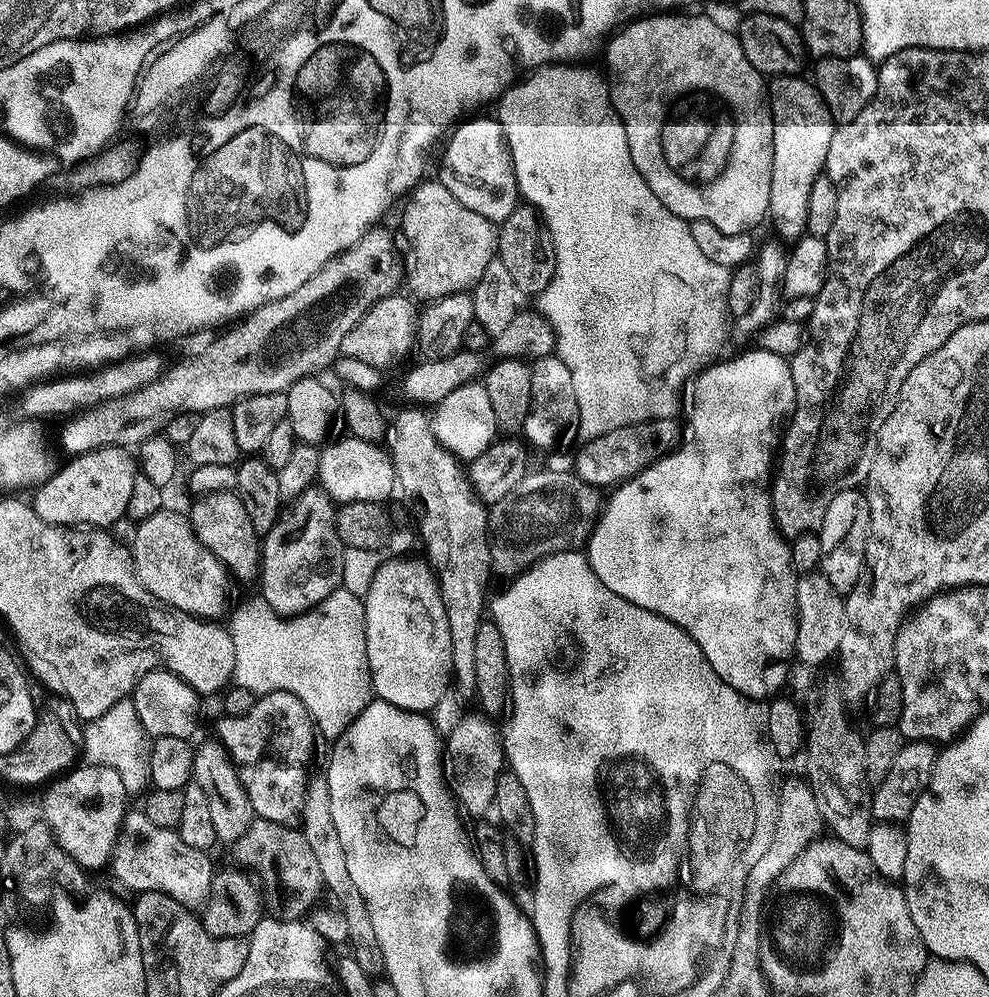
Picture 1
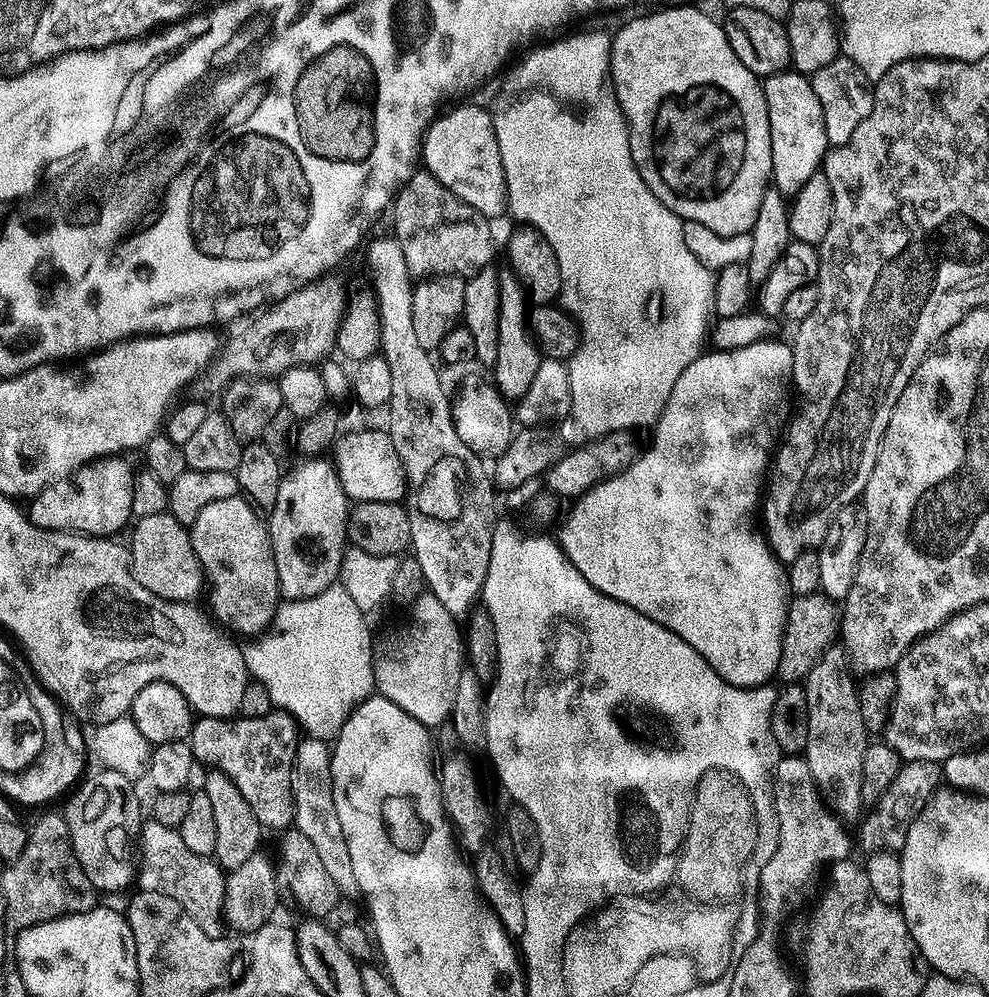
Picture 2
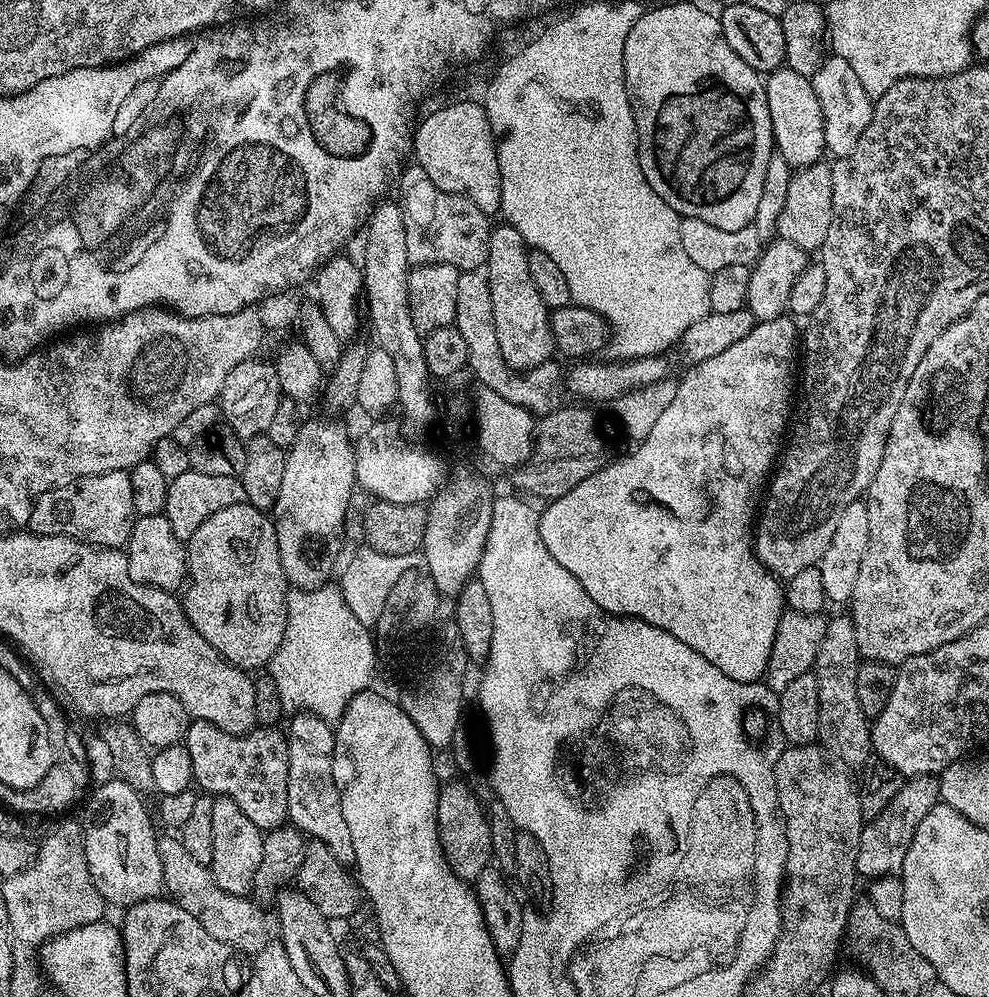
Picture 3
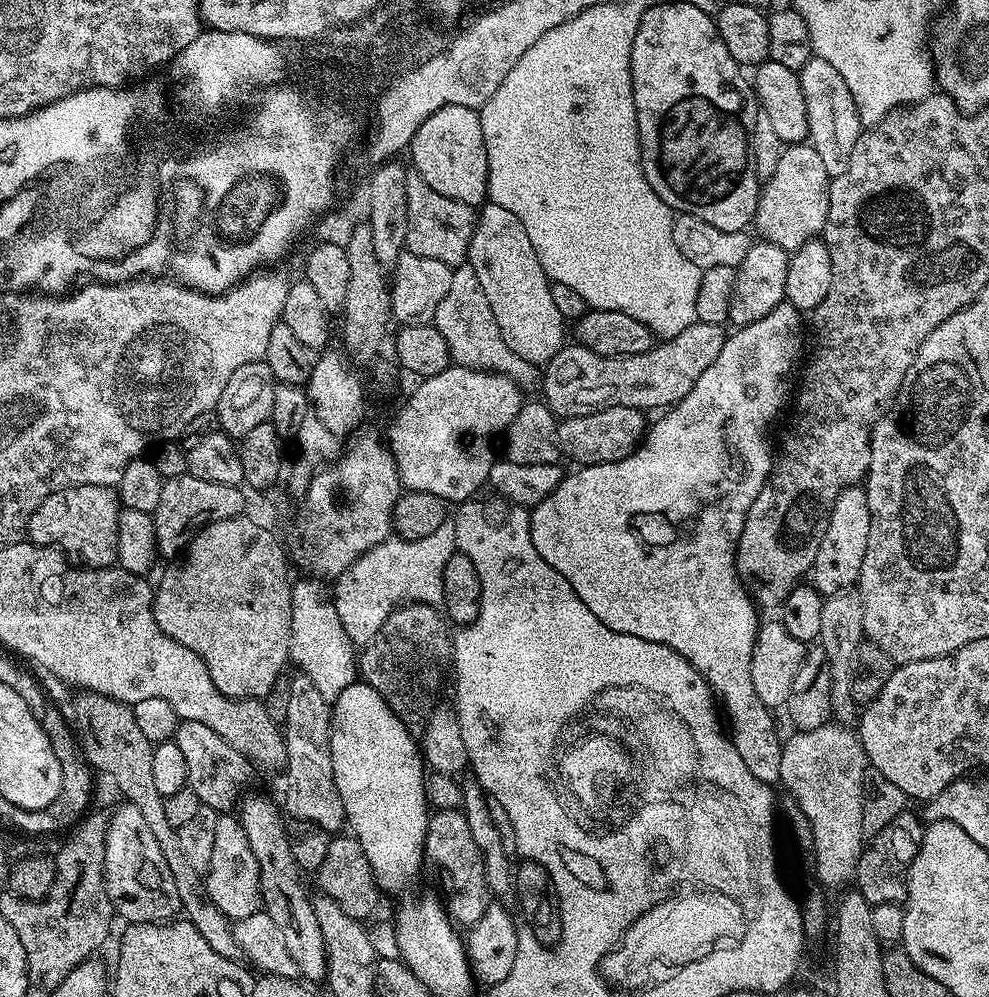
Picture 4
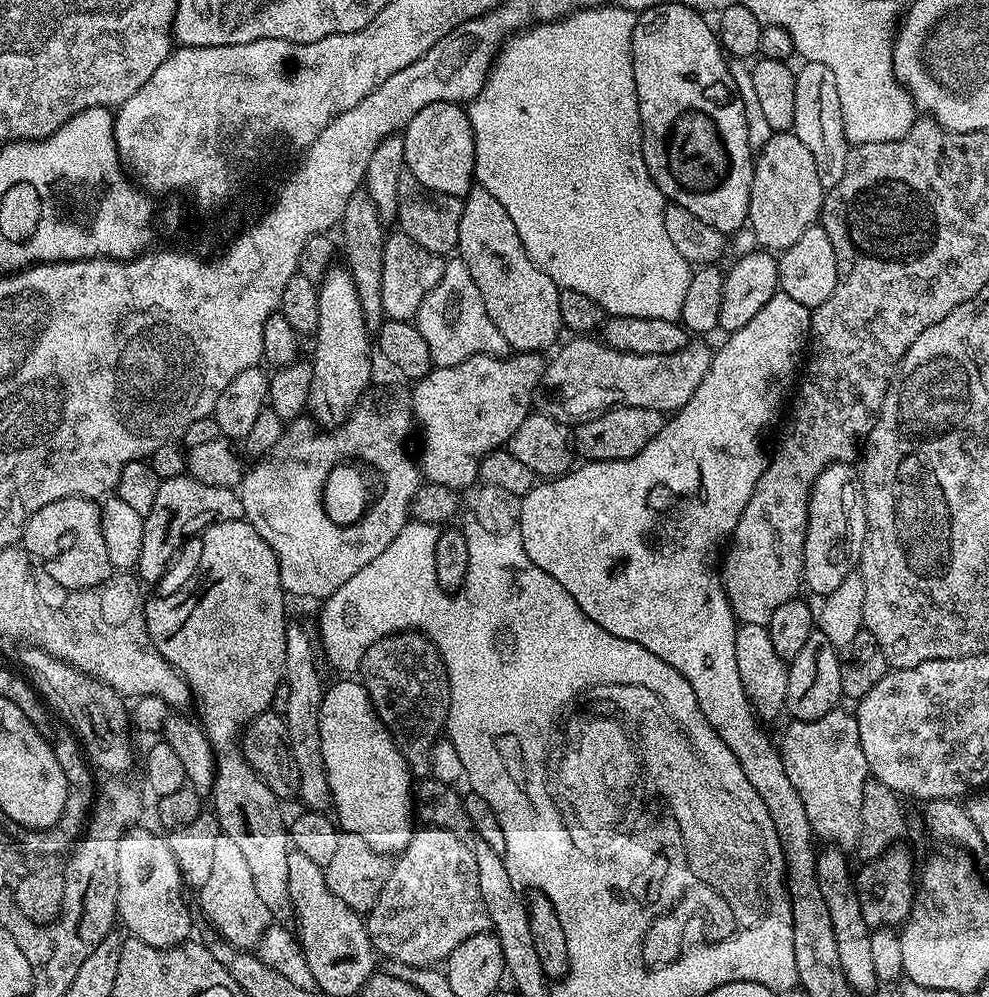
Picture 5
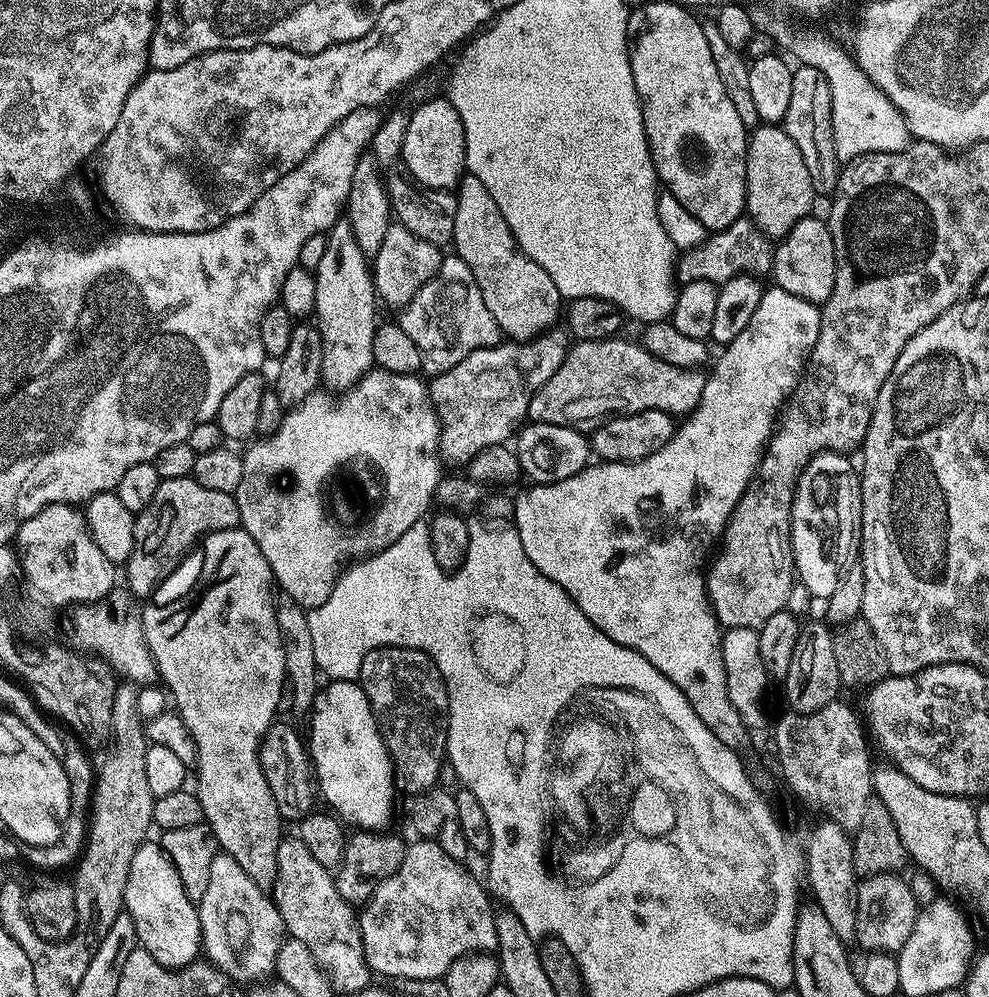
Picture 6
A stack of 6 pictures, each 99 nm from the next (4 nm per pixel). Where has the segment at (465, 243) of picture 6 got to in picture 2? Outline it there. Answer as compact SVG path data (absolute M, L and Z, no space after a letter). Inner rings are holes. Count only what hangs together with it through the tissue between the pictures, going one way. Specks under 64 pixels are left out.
M510 270L501 271L499 277L500 309L498 310L494 385L504 395L505 400L516 402L526 394L526 390L530 390L534 386L534 378L538 378L538 370L542 363L542 353L537 341L530 335L530 308L526 303L524 287Z

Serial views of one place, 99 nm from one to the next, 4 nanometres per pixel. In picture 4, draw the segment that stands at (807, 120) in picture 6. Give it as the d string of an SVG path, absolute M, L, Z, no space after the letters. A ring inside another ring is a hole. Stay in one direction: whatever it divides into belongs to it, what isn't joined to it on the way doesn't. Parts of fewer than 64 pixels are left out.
M813 55L799 74L802 94L806 98L810 145L822 158L823 165L826 166L826 174L830 177L843 174L846 171L846 162L850 162L850 154L854 154L854 146L862 131L854 98L850 90L846 90L846 82L842 82L842 74L838 74L838 70L834 70L834 66L830 66L830 62L822 58Z

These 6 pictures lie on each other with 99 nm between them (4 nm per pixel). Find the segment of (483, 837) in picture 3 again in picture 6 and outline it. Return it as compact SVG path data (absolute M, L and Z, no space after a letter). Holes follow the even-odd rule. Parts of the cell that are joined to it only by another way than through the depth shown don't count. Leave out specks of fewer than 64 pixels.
M420 838L415 842L417 844L408 844L408 852L402 858L402 866L398 866L398 870L390 874L390 878L383 880L367 904L359 909L358 927L369 973L393 976L396 980L439 981L446 974L446 970L450 970L450 966L464 956L496 952L496 912L494 907L492 908L493 901L485 885L481 881L479 884L464 869L465 865L461 861L450 858L432 840Z

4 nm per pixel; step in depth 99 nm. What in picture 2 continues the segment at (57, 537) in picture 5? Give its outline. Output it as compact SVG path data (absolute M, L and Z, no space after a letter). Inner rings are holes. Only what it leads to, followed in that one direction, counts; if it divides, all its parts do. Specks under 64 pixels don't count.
M119 455L105 456L103 460L93 460L67 480L49 484L43 492L27 505L29 520L49 532L79 532L85 536L115 537L124 527L129 527L134 498L135 475L128 476L128 464Z

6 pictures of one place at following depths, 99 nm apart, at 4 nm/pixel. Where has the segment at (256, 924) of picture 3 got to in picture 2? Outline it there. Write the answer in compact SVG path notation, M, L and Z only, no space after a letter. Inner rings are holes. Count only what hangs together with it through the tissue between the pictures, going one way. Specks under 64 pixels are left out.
M148 818L138 829L138 888L142 892L157 892L166 894L178 902L198 922L198 927L210 938L218 938L225 931L222 921L224 909L224 877L215 859L194 854L182 842L179 831L170 826L162 826L162 822ZM140 880L140 884L139 884Z

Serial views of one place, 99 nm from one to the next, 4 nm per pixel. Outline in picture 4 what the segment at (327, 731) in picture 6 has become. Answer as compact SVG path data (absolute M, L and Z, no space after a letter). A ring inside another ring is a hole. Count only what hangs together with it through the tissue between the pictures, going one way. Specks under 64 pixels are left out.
M354 682L331 701L330 707L330 754L333 758L334 782L342 798L347 827L362 846L377 885L385 893L396 892L407 880L414 879L424 864L424 839L430 805L426 795L426 765L422 749L417 737L408 733L411 732L409 725L397 718L374 686Z

